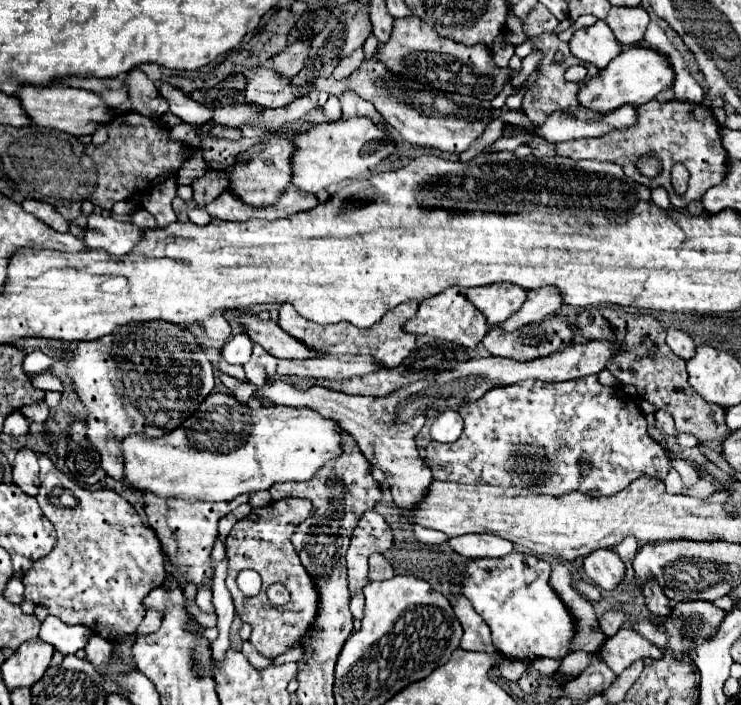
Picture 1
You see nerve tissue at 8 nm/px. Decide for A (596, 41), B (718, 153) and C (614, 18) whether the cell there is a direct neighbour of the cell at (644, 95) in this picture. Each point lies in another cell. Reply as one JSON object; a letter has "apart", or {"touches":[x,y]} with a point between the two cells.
{"A":{"touches":[612,59]},"B":{"touches":[646,102]},"C":{"touches":[632,44]}}

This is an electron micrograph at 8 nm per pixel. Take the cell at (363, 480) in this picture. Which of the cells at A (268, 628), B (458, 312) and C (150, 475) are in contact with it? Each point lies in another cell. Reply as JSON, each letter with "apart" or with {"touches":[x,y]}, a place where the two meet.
{"A":{"touches":[298,497]},"B":"apart","C":{"touches":[317,471]}}

